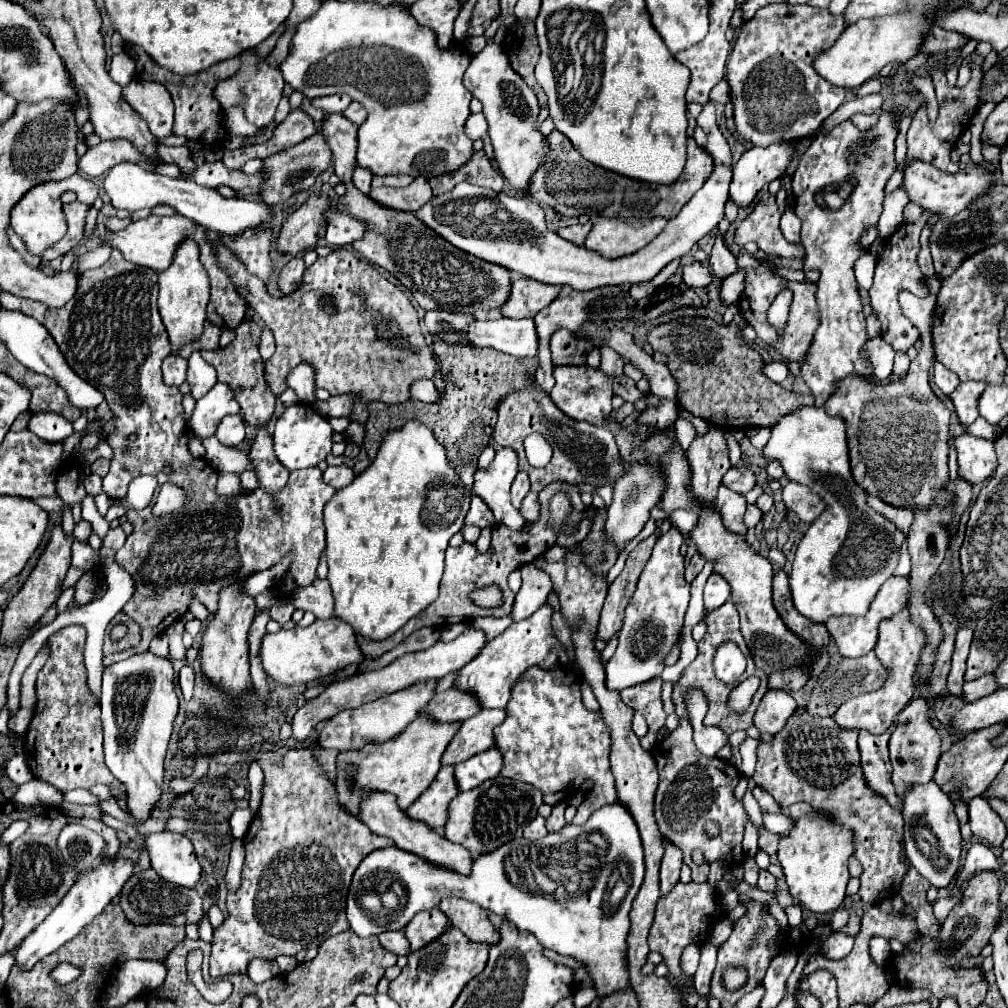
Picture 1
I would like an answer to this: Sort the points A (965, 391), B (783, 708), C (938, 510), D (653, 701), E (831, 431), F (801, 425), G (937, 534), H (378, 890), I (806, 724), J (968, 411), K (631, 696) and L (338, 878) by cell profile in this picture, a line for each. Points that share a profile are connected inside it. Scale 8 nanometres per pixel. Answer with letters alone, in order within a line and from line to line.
A J
B
C G
D K
E F
H
I
L

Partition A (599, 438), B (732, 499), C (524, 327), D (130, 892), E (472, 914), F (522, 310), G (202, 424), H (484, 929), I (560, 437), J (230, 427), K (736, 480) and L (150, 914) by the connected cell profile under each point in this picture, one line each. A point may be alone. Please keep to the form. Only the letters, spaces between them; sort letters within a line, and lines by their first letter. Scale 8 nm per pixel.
A I
B
C
D L
E H
F
G
J
K

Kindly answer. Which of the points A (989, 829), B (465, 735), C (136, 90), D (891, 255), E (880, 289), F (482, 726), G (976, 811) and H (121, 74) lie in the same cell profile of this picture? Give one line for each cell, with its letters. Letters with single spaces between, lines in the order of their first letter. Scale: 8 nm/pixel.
A G
B F
C
D E
H

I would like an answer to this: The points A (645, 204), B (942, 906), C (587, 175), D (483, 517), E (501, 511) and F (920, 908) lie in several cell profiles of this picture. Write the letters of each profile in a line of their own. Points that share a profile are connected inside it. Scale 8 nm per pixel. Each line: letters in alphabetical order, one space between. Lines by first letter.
A C
B
D
E
F

